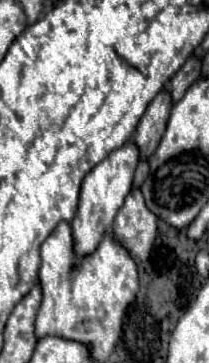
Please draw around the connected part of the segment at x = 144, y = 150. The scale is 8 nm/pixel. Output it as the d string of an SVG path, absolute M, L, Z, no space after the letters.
M161 90L147 106L143 118L139 120L135 136L133 136L133 142L141 150L141 158L149 158L159 146L159 140L165 132L171 108L173 108L173 100L171 100L169 90Z

